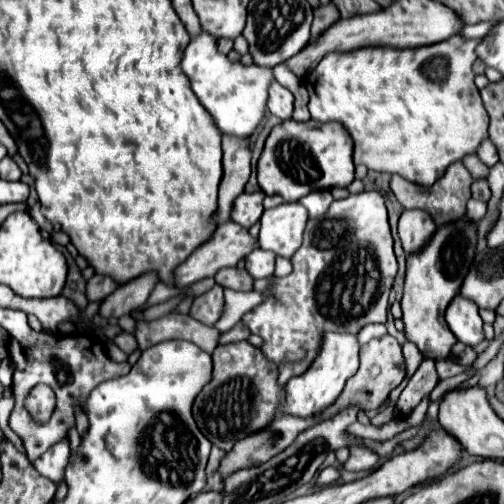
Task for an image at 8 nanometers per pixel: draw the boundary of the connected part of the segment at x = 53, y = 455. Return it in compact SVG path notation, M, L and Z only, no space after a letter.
M60 440L56 442L52 448L48 448L36 462L34 462L34 468L54 480L54 482L60 482L62 476L64 476L64 468L68 464L68 456L70 456L70 446L68 446L68 440Z

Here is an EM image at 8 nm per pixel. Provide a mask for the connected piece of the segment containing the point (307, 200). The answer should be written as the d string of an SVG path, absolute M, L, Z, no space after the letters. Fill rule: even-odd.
M320 190L320 192L310 192L308 196L300 198L300 204L308 210L310 218L316 218L316 216L322 216L328 210L332 200L334 198L330 196L328 190Z

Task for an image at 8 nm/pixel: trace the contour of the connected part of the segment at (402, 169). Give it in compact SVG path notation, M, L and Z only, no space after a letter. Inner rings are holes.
M454 36L450 40L438 42L438 44L430 44L430 46L422 46L422 48L392 48L392 46L366 46L366 48L356 48L350 52L328 52L320 64L306 76L304 85L307 88L310 99L308 109L312 114L312 120L318 122L340 122L352 136L354 140L354 164L364 164L370 170L376 172L386 172L386 174L400 174L402 178L420 184L420 186L432 186L442 174L444 168L456 160L462 160L466 154L476 152L476 148L480 146L480 140L484 140L484 136L488 136L488 114L484 112L482 100L480 100L480 92L474 84L474 62L476 62L476 46L480 44L480 40L470 40L464 36Z

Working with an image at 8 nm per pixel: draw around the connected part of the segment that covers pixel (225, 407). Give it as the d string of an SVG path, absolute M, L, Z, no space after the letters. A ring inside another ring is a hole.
M234 342L218 346L212 352L214 374L212 380L196 396L192 414L200 432L220 450L228 452L240 436L264 428L272 416L276 416L276 404L280 404L282 386L276 382L276 368L264 360L262 352L248 342Z

